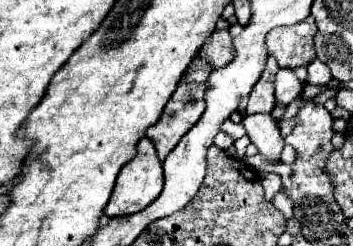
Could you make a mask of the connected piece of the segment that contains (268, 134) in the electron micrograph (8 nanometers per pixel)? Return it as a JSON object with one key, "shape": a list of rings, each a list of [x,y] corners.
{"shape":[[[245,115],[243,127],[251,139],[251,143],[259,149],[259,153],[269,163],[281,161],[281,149],[285,145],[279,135],[279,127],[271,115]]]}

